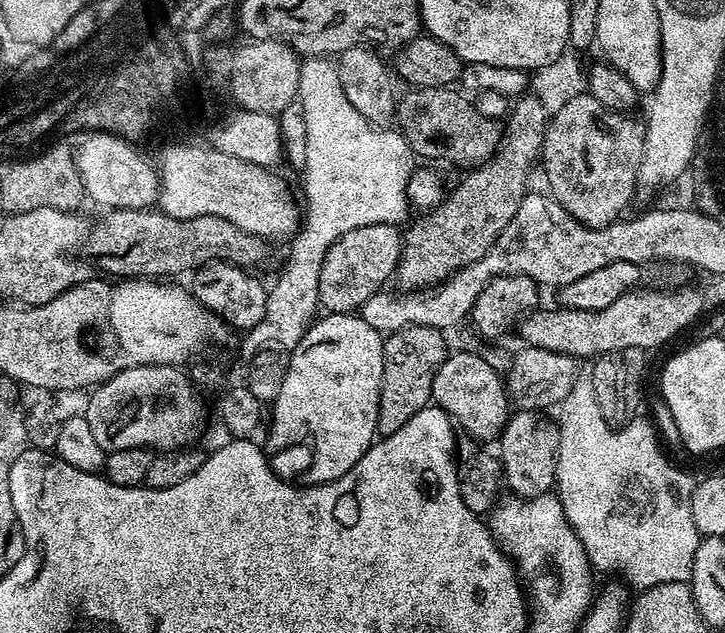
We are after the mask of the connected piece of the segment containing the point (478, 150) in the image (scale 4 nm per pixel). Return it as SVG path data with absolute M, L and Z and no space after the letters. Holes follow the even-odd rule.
M455 87L418 88L408 90L396 100L395 123L417 157L445 160L457 164L460 170L471 170L487 163L496 154L502 139L499 119L476 109L475 103ZM456 91L456 92L455 92ZM468 99L468 100L467 100ZM400 123L400 124L398 124Z

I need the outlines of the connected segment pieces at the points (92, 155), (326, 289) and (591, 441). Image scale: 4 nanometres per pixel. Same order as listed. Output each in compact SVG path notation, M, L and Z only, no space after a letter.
M90 132L83 137L75 151L76 165L82 178L84 195L89 201L101 204L101 209L139 208L148 210L158 200L158 177L150 160L123 136L109 132Z
M394 224L362 226L358 230L350 230L350 234L342 234L342 238L326 250L326 258L318 274L319 307L325 313L355 313L359 310L375 292L387 285L384 284L387 280L395 277L401 243L401 229Z
M588 374L577 375L574 386L570 390L570 394L566 394L566 398L562 398L562 402L558 405L558 413L559 412L560 420L558 419L558 427L560 441L558 442L558 462L554 488L562 502L562 510L570 522L574 534L578 534L578 542L582 542L582 546L586 550L586 558L592 563L593 569L595 569L597 573L621 572L621 574L624 575L624 577L622 577L623 583L631 586L633 589L636 587L636 590L653 588L659 584L665 584L666 582L678 582L679 584L683 584L691 581L694 554L698 550L702 539L700 531L694 526L694 514L692 513L692 490L694 487L694 480L691 480L682 469L675 468L675 466L664 457L664 452L660 449L659 442L656 441L656 432L652 429L651 422L648 420L640 420L641 418L633 418L633 420L624 425L623 428L615 429L610 427L602 418L602 410L598 410L598 398L594 398L592 377Z

